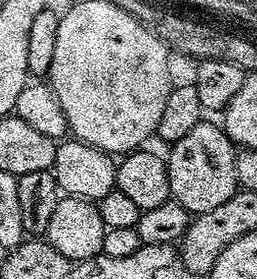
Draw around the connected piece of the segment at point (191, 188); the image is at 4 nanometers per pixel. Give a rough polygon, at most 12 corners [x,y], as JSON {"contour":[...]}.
{"contour":[[202,120],[171,143],[171,201],[189,215],[238,189],[223,125]]}

